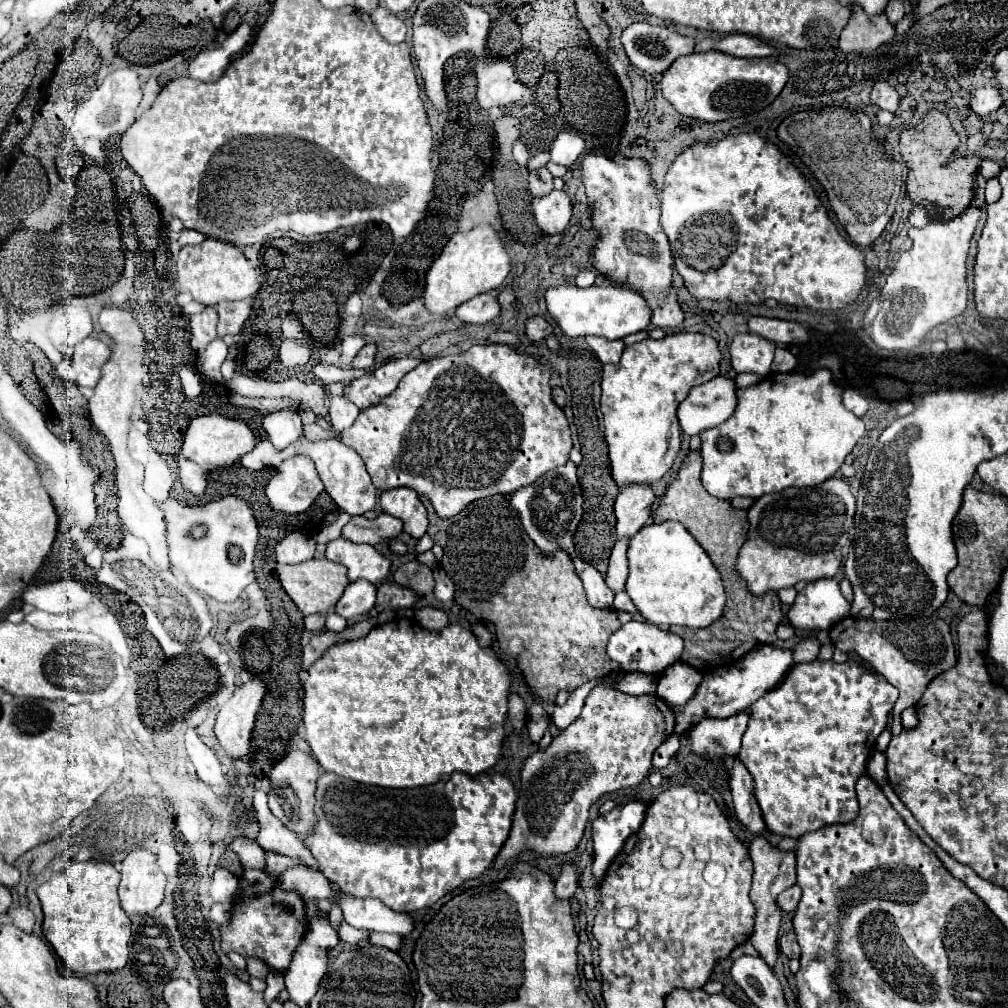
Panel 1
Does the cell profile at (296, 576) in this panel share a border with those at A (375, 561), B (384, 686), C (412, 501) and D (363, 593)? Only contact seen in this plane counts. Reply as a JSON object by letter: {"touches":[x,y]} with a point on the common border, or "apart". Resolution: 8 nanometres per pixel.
{"A":{"touches":[338,563]},"B":"apart","C":"apart","D":{"touches":[341,595]}}

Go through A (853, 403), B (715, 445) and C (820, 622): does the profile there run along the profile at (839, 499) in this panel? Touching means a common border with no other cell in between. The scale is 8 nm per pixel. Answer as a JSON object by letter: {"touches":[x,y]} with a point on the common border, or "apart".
{"A":"apart","B":{"touches":[796,486]},"C":{"touches":[820,578]}}

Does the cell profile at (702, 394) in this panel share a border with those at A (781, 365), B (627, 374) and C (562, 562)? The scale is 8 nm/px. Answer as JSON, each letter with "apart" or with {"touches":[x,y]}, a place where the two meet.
{"A":"apart","B":{"touches":[685,398]},"C":"apart"}

